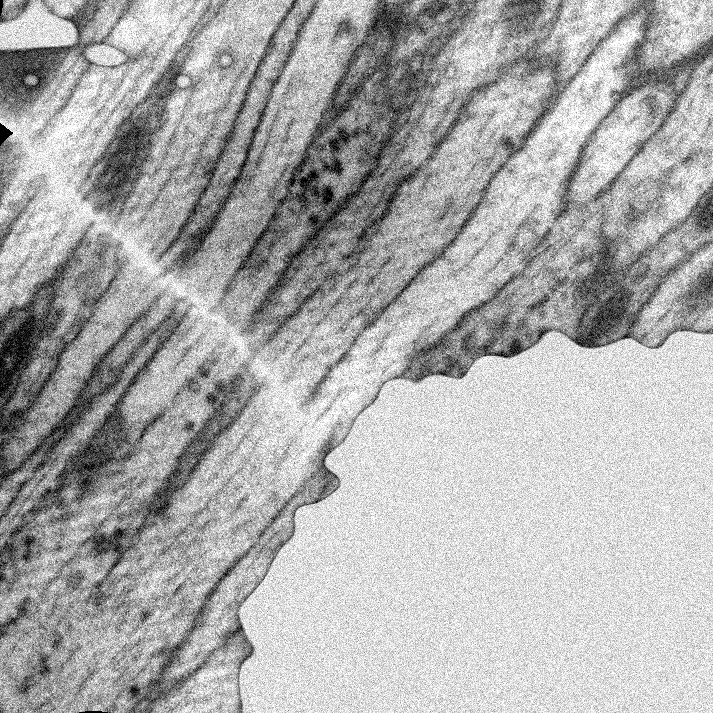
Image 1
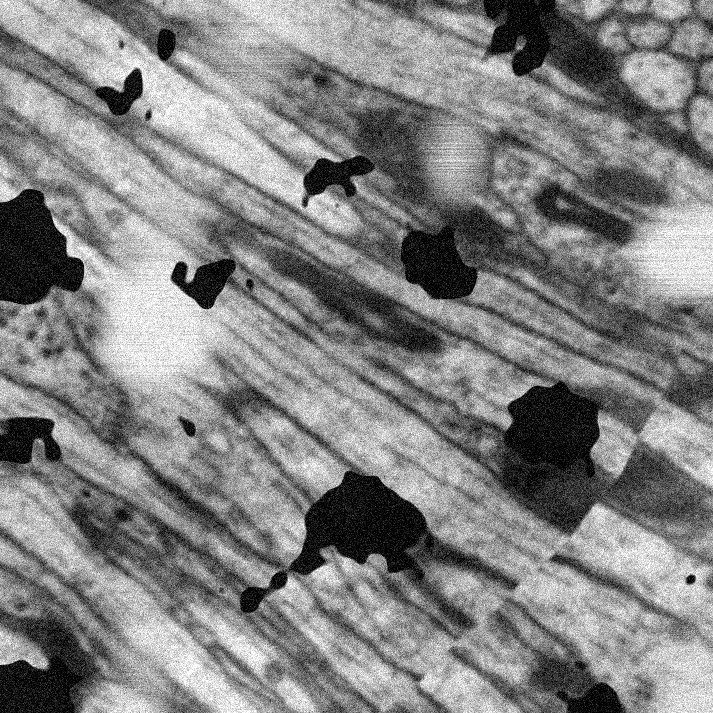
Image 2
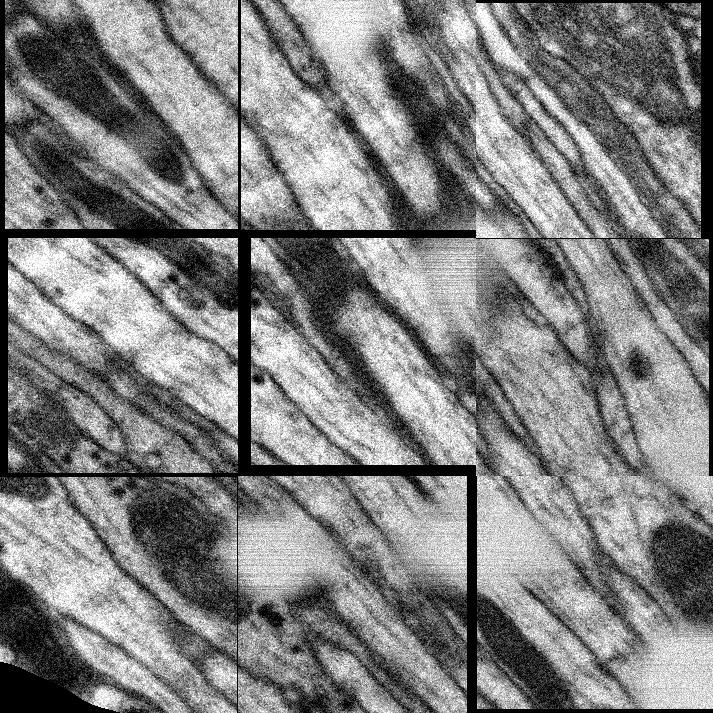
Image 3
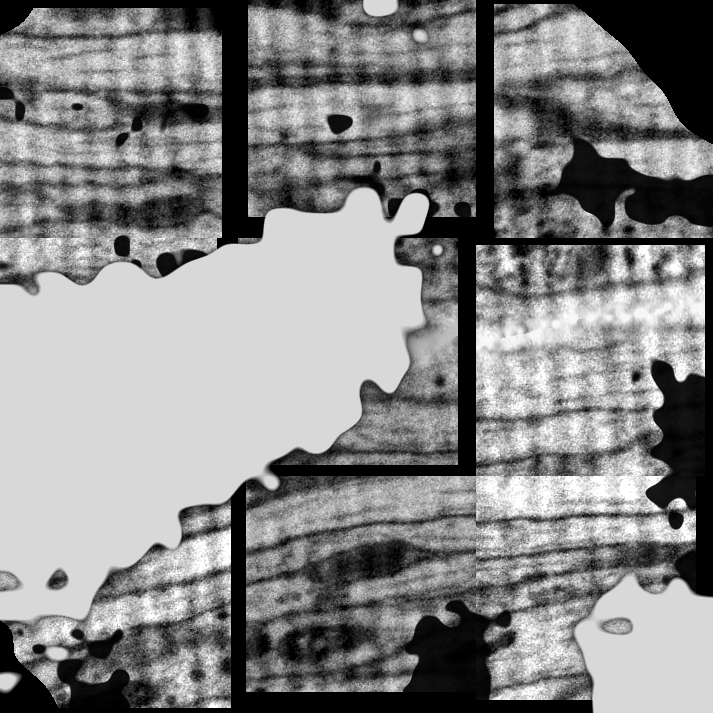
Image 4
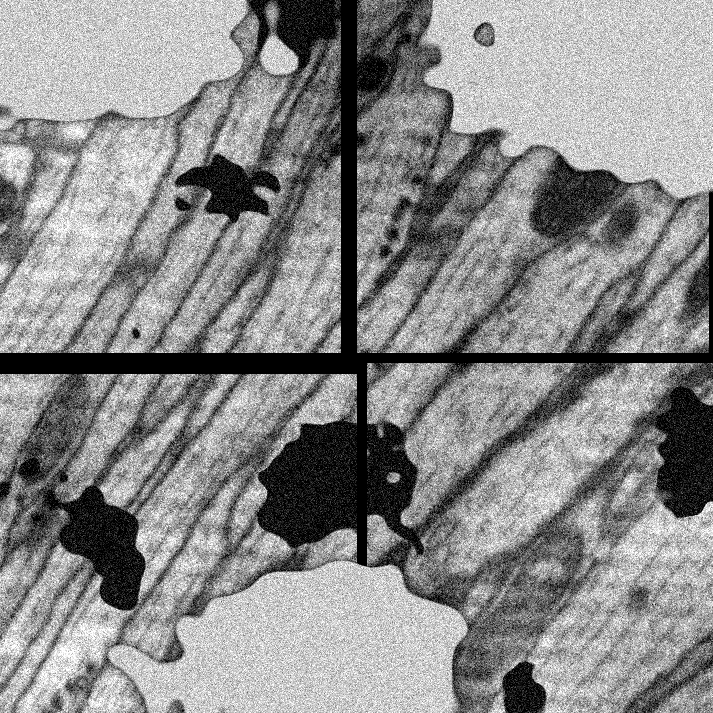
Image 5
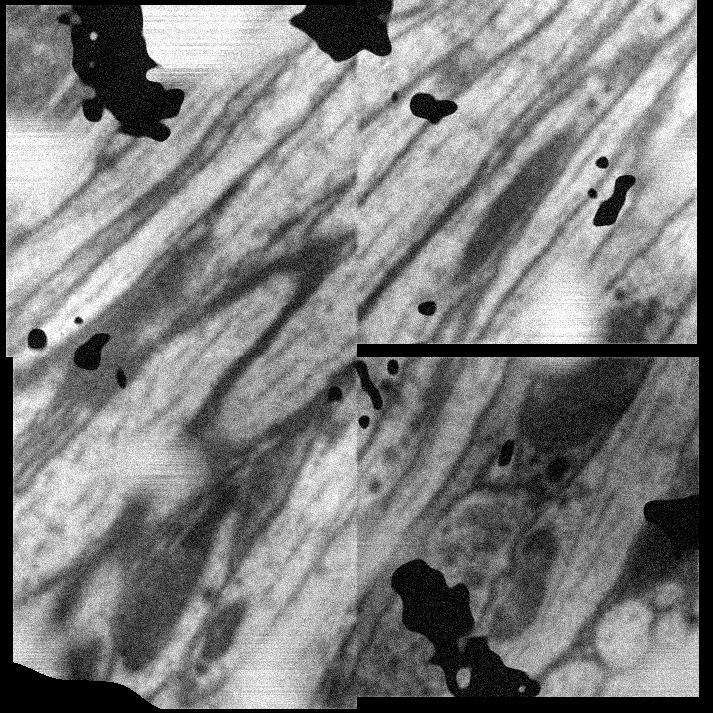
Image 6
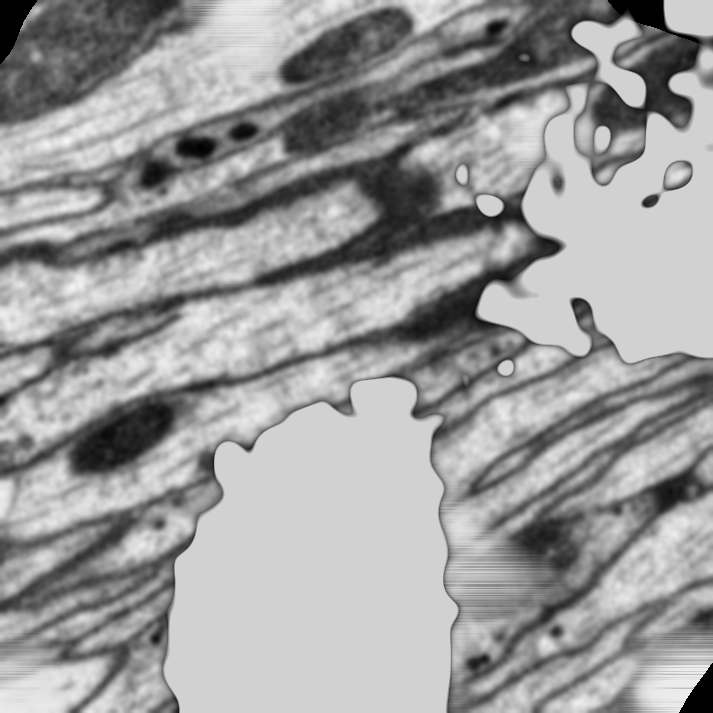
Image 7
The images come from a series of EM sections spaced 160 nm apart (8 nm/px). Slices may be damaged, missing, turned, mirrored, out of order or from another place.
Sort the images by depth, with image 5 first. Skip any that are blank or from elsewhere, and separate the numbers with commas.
5, 7, 3, 6, 2, 4, 1

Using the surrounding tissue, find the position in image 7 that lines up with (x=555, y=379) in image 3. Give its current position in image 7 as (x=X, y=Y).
(x=412, y=185)

